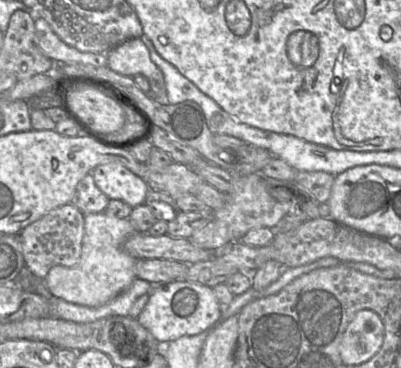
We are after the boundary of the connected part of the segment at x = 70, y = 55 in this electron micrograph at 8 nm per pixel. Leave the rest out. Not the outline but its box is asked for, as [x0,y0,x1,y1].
[35,17,108,67]

